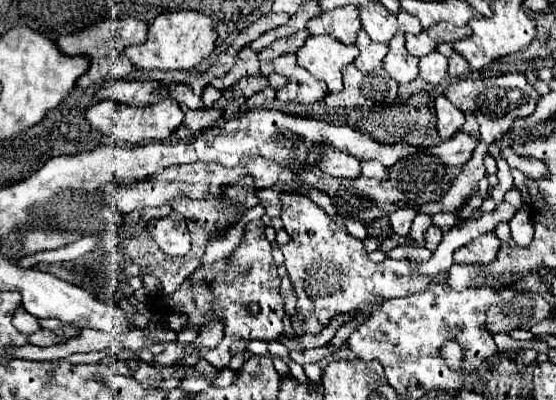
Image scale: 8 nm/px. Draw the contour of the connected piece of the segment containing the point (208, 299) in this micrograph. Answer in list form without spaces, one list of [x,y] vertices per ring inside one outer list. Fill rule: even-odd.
[[[262,220],[248,222],[242,242],[228,258],[196,268],[174,294],[154,296],[154,306],[158,314],[164,312],[164,314],[186,316],[188,322],[184,328],[202,328],[202,326],[208,326],[212,320],[224,324],[224,338],[216,348],[194,352],[194,356],[206,358],[218,370],[228,366],[232,358],[230,346],[234,342],[248,342],[254,338],[264,342],[278,340],[278,320],[284,318],[284,304],[278,294],[280,276],[276,272],[276,264],[272,260],[270,250],[272,246],[264,236]],[[248,302],[258,302],[260,314],[256,316],[248,314],[246,310]]]

